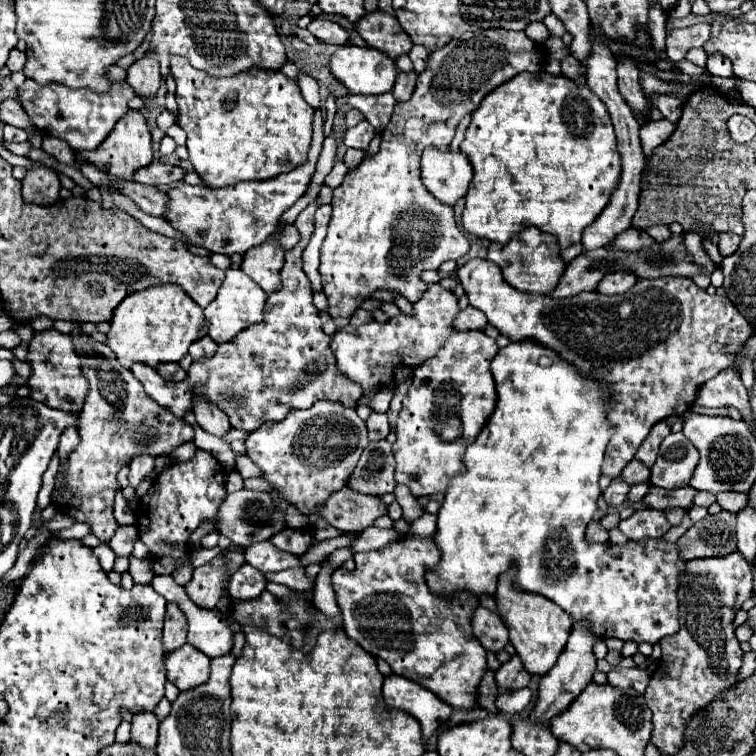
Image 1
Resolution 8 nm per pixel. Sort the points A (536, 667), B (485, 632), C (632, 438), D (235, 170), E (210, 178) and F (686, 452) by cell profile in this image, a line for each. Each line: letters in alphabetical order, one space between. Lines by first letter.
A
B
C
D E
F

